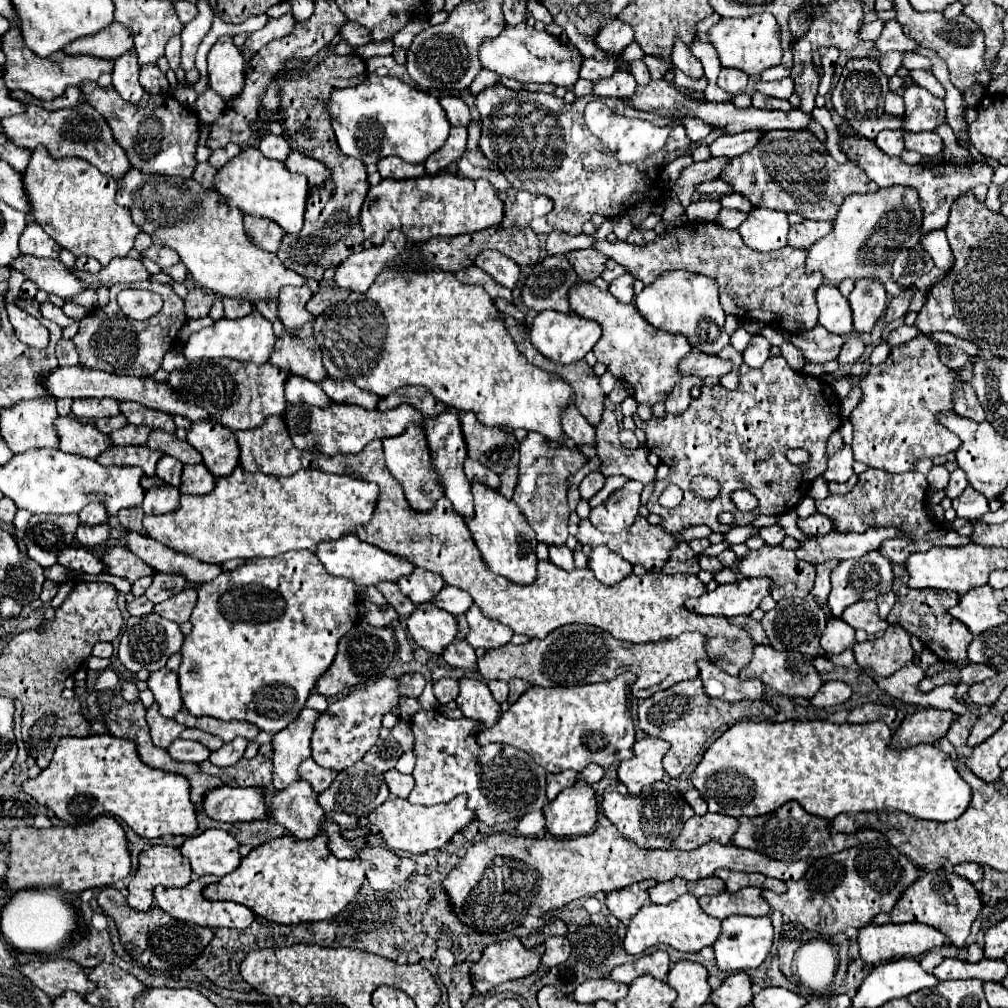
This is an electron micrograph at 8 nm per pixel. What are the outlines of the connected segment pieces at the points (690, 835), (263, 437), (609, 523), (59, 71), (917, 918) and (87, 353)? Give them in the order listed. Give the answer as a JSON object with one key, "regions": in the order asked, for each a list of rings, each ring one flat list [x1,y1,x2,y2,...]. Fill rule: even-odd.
{"regions":[[[706,814,694,816,684,824,682,834,674,840,674,848,678,850,692,850,702,846,704,842,720,842,730,844,732,836,738,830,738,820,722,814]],[[274,416,274,418,266,418,266,422,254,430,238,430,234,432,236,440,240,444,240,466,248,472,262,472,262,474,272,474,272,476,290,476,294,474,298,468,316,468,322,472,332,472,332,474,346,474,352,478,362,478,368,482,376,482,380,486,380,500,376,504,376,510,370,518,370,522,366,526,358,526,356,534,358,538,390,552,390,554,398,554,402,558,410,558,416,566,436,572,440,574,450,586,456,586,464,592,468,592,474,602,478,604,478,608,484,612,484,616,498,620,506,626,510,626,516,634,528,636,528,638,536,638,542,640,546,638,552,630,564,626,564,624,590,624,590,626,598,626,606,632,610,632,616,640,624,640,624,642,632,642,632,644,646,644,646,642,658,642,662,638,672,640,678,638,684,632,700,632,704,636,708,636,708,658,720,666,724,672,728,672,730,676,738,676,740,670,752,660,754,654,754,640,750,638,750,634,738,626,732,624,726,616,702,616,696,612,690,612,684,602,688,600,688,596,702,596,706,592,706,584,698,578,698,576,688,576,688,574,674,574,674,576,666,576,666,574,630,574,630,578,624,578,622,582,618,582,618,586,602,586,602,582,598,582,592,574,592,570,558,570,556,566,552,566,552,562,538,562,538,578,534,582,534,586,518,586,498,574,490,574,490,570,486,570,486,566,482,566,482,558,478,554,478,548,474,546,472,534,464,522,464,518,458,518,458,514,454,514,450,500,448,498,440,498,440,502,436,502,434,510,430,510,428,514,422,512,414,512,410,510,402,486,398,484,398,480,390,474,386,462,384,462,384,452,382,452,382,442,374,440,370,442,370,446,366,446,366,450,362,450,362,454,354,454,350,458,342,458,338,456,326,456,326,454,318,454,318,452,308,452,308,450,298,450,290,438,290,432,286,430,286,422,282,416]],[[628,480,620,490,612,492,600,506,590,510,590,522,606,534,618,534,630,528,638,516,642,484]],[[10,28,2,38,2,50,6,54,6,76,4,82,10,90,24,90,40,100,54,100,64,94,66,86,82,86,84,82,96,82,102,74,110,74,114,70,114,60,94,58,94,56,70,56,70,54,56,54,58,64,42,62,26,44,18,28],[108,64,108,66,106,66],[108,68,108,70,106,70]],[[922,870,922,878,906,890,906,894,898,900,898,906,894,906,888,914,878,914,874,920,876,924,890,924,890,922,922,922,936,930,940,930,956,948,966,946,966,938,970,936,970,926,978,918,982,910,980,894,974,890,974,886,960,878,958,874,950,870]],[[132,282,126,284,128,288,142,288,142,290,152,290,158,292,164,300,162,310,140,322,132,320,122,314,116,296,120,292,120,286,110,288,110,304,100,310,92,310,84,320,80,320,80,330,74,336,74,344,80,356,80,364,86,368,94,370,104,370,110,374,126,374,126,376,154,376,156,370,162,364,164,354,172,348,178,330,184,326,186,316,184,316,184,300,172,290,170,284,158,284,158,282]]]}

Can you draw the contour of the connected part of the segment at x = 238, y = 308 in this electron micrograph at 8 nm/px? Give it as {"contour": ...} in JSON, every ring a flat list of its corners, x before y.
{"contour":[[222,298,224,302,224,316,226,318,240,318,240,316,248,316,254,306,250,306,250,302,242,302,238,298]]}

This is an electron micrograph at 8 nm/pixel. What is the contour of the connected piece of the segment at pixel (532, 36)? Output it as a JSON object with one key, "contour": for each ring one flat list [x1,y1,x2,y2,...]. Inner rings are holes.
{"contour":[[526,22,518,26,508,26,502,30,502,34,490,42,482,44,482,50,478,54,482,58,484,68,494,70,500,76,514,78,522,84,556,84,570,88,580,78,580,66,582,66,582,54,578,48,570,42,560,42,556,36,552,36,548,30,536,30,528,26]]}

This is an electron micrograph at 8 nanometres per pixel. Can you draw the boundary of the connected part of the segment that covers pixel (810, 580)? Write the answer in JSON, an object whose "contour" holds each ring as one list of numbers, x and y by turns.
{"contour":[[762,546,756,552,748,552,748,556,740,560,740,572,746,578,768,576,772,580,770,594,776,602,784,598,806,598,814,586,814,564,798,560,792,550,784,550,782,546]]}

